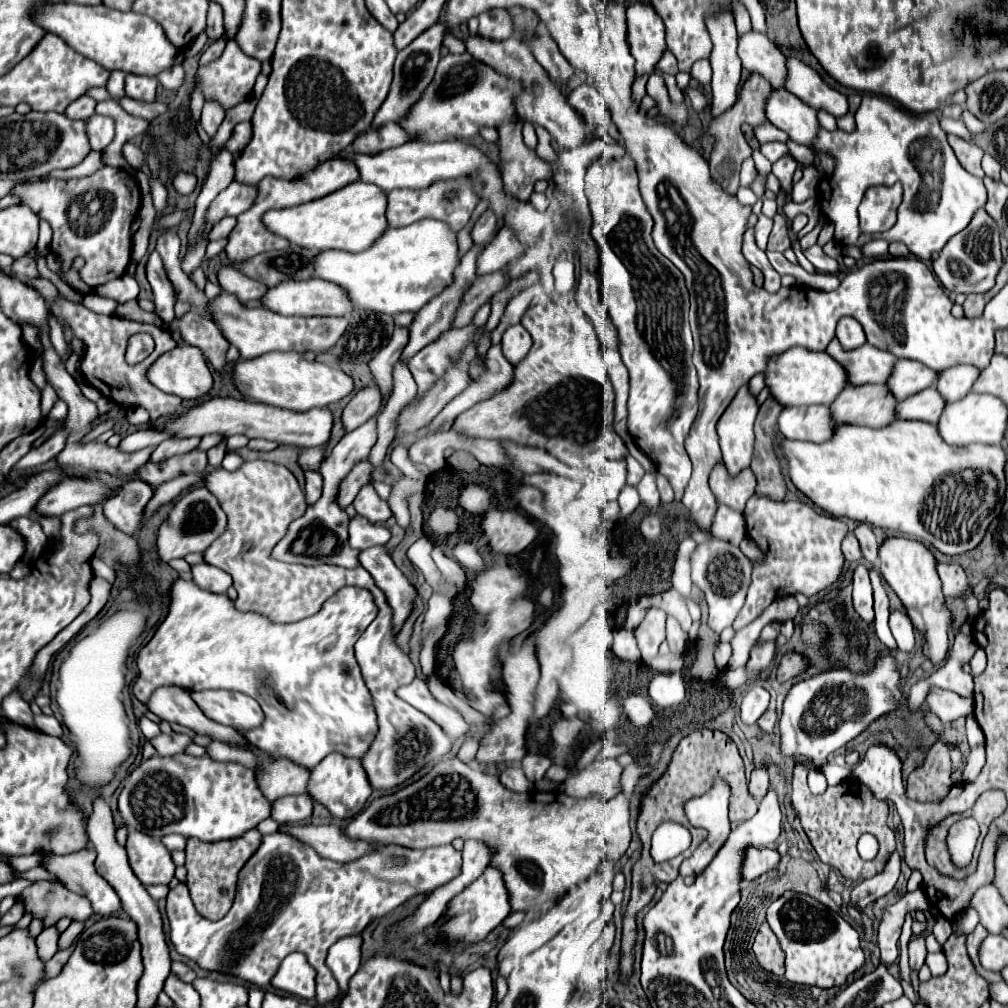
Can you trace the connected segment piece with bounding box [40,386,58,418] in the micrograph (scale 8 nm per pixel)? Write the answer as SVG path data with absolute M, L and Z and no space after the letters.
M46 386L44 390L42 390L42 402L40 402L40 410L42 410L42 416L44 418L48 418L48 412L50 412L50 408L52 408L52 404L58 400L58 396L56 396L56 392L52 390L52 386Z

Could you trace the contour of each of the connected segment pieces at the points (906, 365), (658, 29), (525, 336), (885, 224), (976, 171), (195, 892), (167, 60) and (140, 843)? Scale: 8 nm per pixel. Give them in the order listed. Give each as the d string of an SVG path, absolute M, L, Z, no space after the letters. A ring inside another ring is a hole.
M898 360L896 370L892 370L892 378L888 378L888 388L896 394L898 400L918 394L936 384L938 372L916 362L916 360Z
M632 2L626 6L626 24L630 52L636 60L636 78L640 78L652 72L652 68L667 50L665 26L652 6L642 2Z
M522 324L510 326L502 336L502 352L514 366L516 362L520 362L520 358L524 358L524 354L528 354L530 346L532 346L532 338Z
M872 186L866 190L860 206L860 230L864 234L886 232L896 224L898 206L902 202L902 186Z
M948 136L948 144L952 146L958 162L962 164L962 168L966 172L970 172L972 176L978 176L978 178L984 178L984 172L982 172L982 166L980 166L980 160L984 156L984 152L976 146L976 144L970 144L958 136Z
M248 830L238 838L232 840L220 840L220 842L202 842L196 838L188 838L186 844L186 870L188 870L188 880L186 886L190 890L192 902L196 910L210 920L220 920L226 916L234 902L234 890L236 890L236 880L240 868L246 864L250 854L256 852L256 846L260 846L260 832L258 830Z
M60 4L46 6L36 14L40 26L60 36L76 52L98 62L106 70L120 70L124 74L158 76L174 64L184 64L184 50L178 50L166 36L164 28L138 12L120 12L106 6L82 6L82 4Z
M132 830L126 840L126 852L130 868L144 886L168 884L174 878L176 864L170 852L164 848L162 842L154 840L152 836Z

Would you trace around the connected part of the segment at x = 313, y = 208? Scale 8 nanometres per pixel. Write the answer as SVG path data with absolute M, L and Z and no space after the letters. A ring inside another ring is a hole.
M354 182L344 186L344 190L336 194L328 194L328 198L308 202L296 208L286 210L270 210L264 216L264 224L278 236L288 238L292 244L310 248L310 250L346 250L346 252L362 252L372 246L388 228L386 220L386 192L376 184Z

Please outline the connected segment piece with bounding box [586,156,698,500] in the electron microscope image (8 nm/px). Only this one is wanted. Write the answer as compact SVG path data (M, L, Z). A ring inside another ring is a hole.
M622 156L610 162L598 158L586 170L586 196L590 200L594 226L592 236L598 244L600 294L602 304L618 334L618 350L624 366L630 372L628 398L628 432L644 454L652 458L656 470L668 478L676 500L682 498L684 488L692 476L692 462L684 450L684 440L698 414L698 378L692 364L692 334L688 326L688 290L682 272L656 250L652 242L652 216L638 190L638 178L632 174L632 158Z

